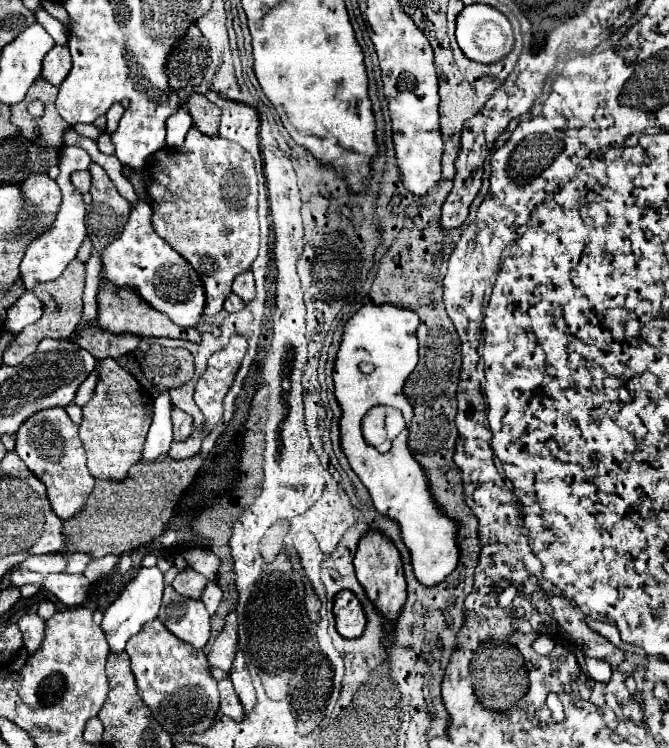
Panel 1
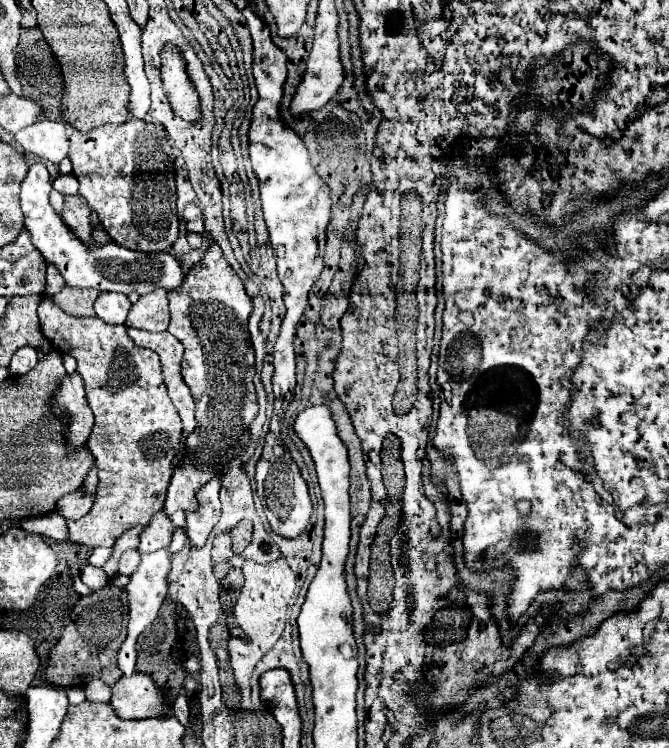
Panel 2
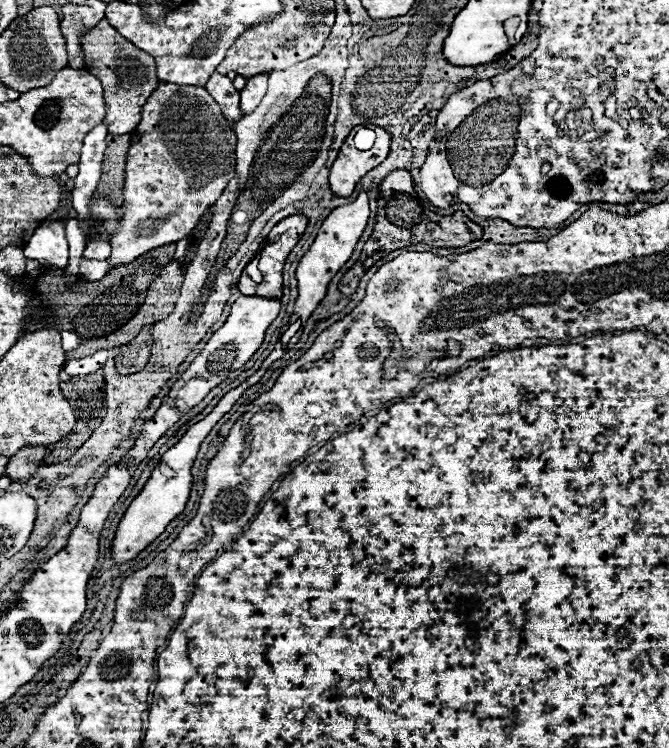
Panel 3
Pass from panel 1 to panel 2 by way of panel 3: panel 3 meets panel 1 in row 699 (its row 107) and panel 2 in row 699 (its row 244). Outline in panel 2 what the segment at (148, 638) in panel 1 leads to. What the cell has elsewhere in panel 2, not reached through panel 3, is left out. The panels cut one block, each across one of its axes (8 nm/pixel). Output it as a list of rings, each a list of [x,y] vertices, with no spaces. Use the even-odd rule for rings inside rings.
[[[132,674],[112,686],[114,712],[124,720],[156,718],[166,712],[166,696],[148,674]]]

